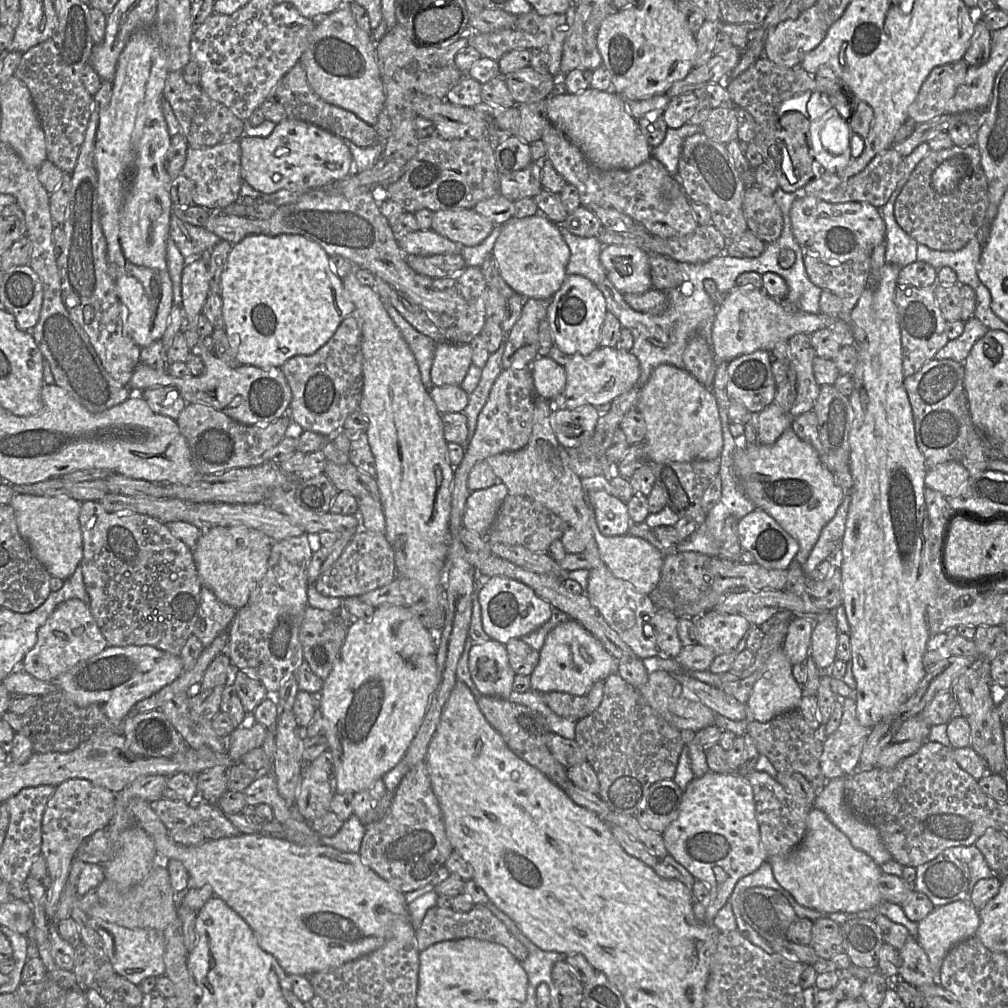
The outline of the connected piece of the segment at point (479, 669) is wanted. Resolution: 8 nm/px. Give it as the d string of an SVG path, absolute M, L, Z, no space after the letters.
M495 640L473 645L469 655L469 670L482 695L508 700L516 673L510 666L505 645Z

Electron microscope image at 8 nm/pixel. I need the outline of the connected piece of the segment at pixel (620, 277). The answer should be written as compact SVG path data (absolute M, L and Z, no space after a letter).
M609 245L602 249L600 260L607 277L622 294L642 294L653 288L649 255L633 245Z

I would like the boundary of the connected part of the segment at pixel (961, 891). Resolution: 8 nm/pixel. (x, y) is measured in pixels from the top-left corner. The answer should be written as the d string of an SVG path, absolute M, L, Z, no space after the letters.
M976 845L956 846L916 867L914 888L926 894L935 907L939 907L959 900L971 902L971 893L977 881L990 877L993 877L993 872Z

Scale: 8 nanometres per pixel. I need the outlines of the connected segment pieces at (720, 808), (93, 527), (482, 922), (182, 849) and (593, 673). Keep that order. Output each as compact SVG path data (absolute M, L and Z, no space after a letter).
M707 772L683 791L679 815L662 833L671 856L709 888L705 923L711 924L737 882L768 861L755 815L752 786L737 773Z
M85 501L81 503L79 523L83 541L83 558L80 566L83 572L85 589L90 599L89 608L108 646L125 647L130 645L149 645L173 655L180 656L182 648L187 639L193 634L194 627L200 616L200 592L202 583L193 558L193 551L182 541L175 538L165 523L139 513L108 512L98 501Z
M474 904L473 908L466 913L456 912L453 908L442 908L436 905L427 910L421 926L415 931L417 947L420 952L442 941L476 938L505 946L519 962L528 957L527 948L483 904Z
M134 798L128 803L128 811L133 816L133 821L142 827L154 841L160 862L165 862L167 860L180 861L189 874L190 887L200 888L205 885L210 885L213 889L214 896L221 898L247 922L256 936L258 945L264 951L270 953L276 958L277 962L287 975L296 974L308 977L314 973L341 966L346 962L369 954L384 944L387 938L389 922L393 919L393 916L409 915L408 904L406 903L404 893L396 890L386 880L381 878L371 868L365 865L359 853L341 852L322 843L315 846L301 846L286 839L275 838L263 834L245 833L239 833L235 836L216 840L206 840L196 846L184 846L173 841L170 832L153 810L152 803L141 798Z
M568 619L554 627L539 652L539 663L530 675L531 689L541 693L558 691L587 695L598 681L618 673L619 661L579 622Z

